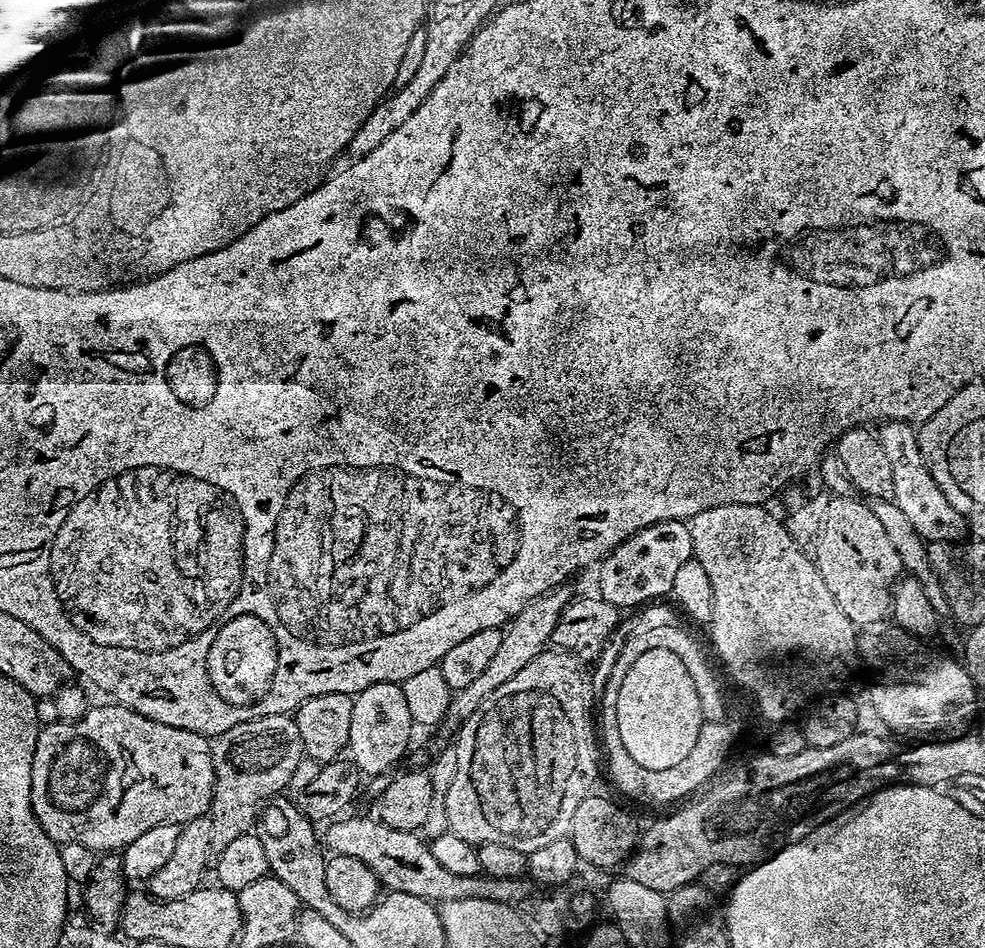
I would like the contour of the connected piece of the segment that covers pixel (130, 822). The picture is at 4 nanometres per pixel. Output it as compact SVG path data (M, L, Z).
M104 702L89 707L88 713L77 720L56 720L52 724L45 723L41 727L36 745L34 746L34 758L32 759L32 809L36 820L46 830L46 834L58 846L78 842L78 846L91 848L97 854L112 854L117 850L128 847L134 838L146 834L153 826L159 824L185 825L188 821L205 815L212 807L212 791L214 790L214 762L212 761L212 745L209 737L199 736L190 730L182 730L174 726L166 726L162 722L154 722L146 718L141 712L135 712L133 708L127 708L125 704Z

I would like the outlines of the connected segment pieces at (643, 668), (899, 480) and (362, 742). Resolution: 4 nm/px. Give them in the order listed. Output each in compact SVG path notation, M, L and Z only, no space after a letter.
M666 649L646 650L635 659L618 691L617 716L622 746L626 746L630 758L634 758L634 762L638 762L638 766L646 770L670 770L670 766L682 762L682 758L690 754L700 727L706 723L699 706L697 691L694 690L694 681L690 678L685 663L678 658L678 654L672 654Z
M885 420L875 429L878 446L886 454L890 462L890 475L894 481L894 494L892 500L902 510L914 526L916 533L925 542L933 544L956 544L960 539L968 536L968 522L965 513L954 510L946 494L934 482L934 476L926 466L922 458L922 452L916 441L918 432L907 420Z
M383 680L374 686L366 686L366 690L357 692L352 705L354 710L350 713L350 738L348 739L347 755L352 763L360 767L365 777L382 776L391 773L396 763L408 752L408 743L412 740L414 725L410 718L410 709L406 706L406 694L399 683Z

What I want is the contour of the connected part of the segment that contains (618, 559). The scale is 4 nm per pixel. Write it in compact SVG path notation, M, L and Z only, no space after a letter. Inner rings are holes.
M663 520L645 528L639 528L633 536L626 538L599 561L600 588L598 594L606 602L621 610L636 608L647 600L667 597L674 586L678 569L693 559L690 530L682 520Z

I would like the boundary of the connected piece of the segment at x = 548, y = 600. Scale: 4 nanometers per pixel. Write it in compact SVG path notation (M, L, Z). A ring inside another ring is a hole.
M564 586L550 588L547 592L524 603L522 610L518 610L518 614L513 616L503 629L502 643L498 645L498 650L494 653L490 664L486 666L486 670L474 682L470 682L470 686L459 689L453 695L448 712L442 719L445 725L448 723L452 730L459 729L460 725L470 718L470 714L478 710L480 703L490 694L494 694L498 686L502 686L502 682L510 682L510 678L514 678L514 674L518 674L518 670L522 670L526 662L533 660L539 652L545 651L546 645L552 639L554 626L558 626L561 610L568 605L570 593L566 589L567 587Z

